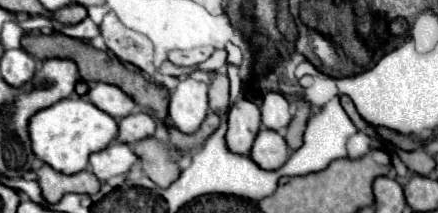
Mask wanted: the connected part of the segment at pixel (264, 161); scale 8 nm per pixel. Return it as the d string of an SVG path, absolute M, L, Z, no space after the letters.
M261 129L249 155L263 169L279 169L279 165L287 161L289 149L281 133L271 129Z

